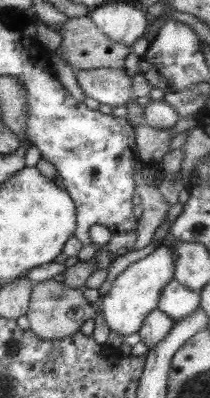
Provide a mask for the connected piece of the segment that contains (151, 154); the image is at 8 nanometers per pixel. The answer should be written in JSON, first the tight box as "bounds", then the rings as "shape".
{"bounds":[136,124,171,164],"shape":[[[146,124],[137,125],[136,144],[140,150],[142,161],[153,161],[158,164],[162,157],[169,151],[171,143],[170,130],[154,129]]]}

